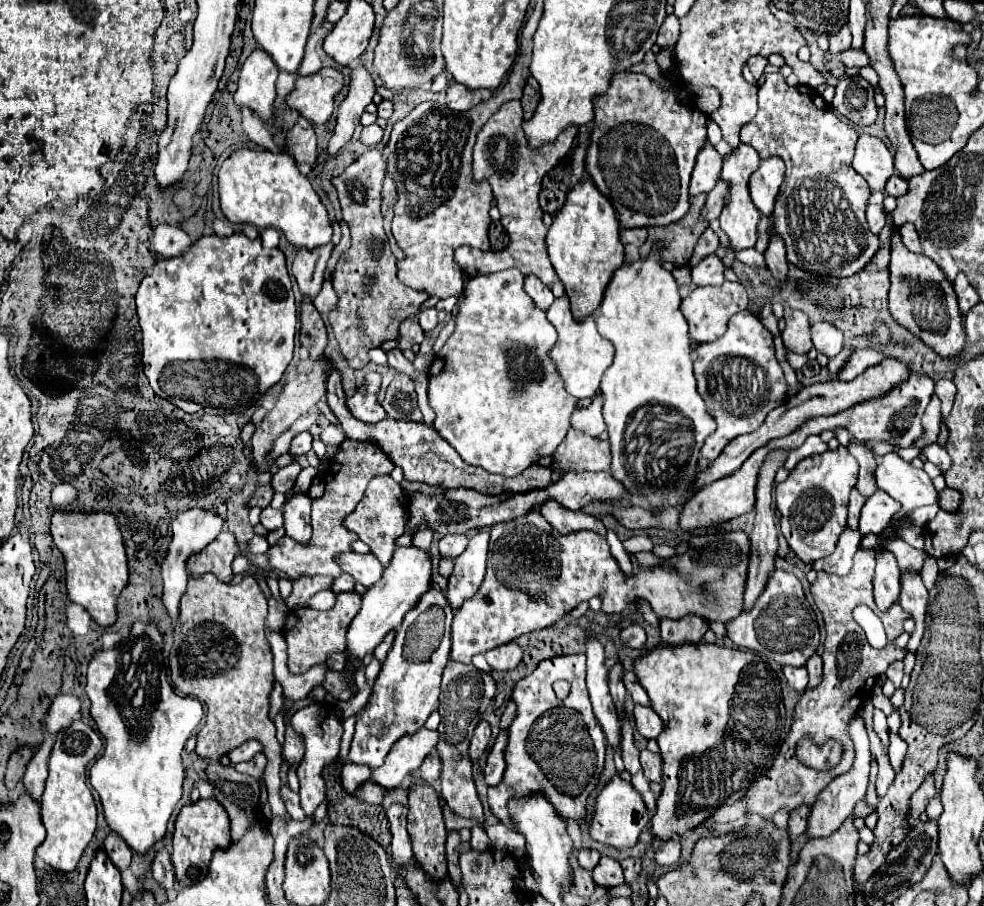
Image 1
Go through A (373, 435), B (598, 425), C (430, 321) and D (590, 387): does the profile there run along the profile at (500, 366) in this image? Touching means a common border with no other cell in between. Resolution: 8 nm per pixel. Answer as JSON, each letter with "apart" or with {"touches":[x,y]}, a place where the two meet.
{"A":{"touches":[462,458]},"B":{"touches":[570,417]},"C":"apart","D":{"touches":[553,362]}}

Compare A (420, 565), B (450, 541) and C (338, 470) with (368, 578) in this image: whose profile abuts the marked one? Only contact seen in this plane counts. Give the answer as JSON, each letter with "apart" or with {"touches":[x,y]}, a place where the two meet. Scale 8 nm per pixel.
{"A":{"touches":[378,581]},"B":"apart","C":{"touches":[338,561]}}

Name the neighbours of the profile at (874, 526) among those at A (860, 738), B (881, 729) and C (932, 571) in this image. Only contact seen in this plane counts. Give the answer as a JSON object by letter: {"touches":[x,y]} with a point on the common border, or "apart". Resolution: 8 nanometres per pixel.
{"A":"apart","B":"apart","C":"apart"}

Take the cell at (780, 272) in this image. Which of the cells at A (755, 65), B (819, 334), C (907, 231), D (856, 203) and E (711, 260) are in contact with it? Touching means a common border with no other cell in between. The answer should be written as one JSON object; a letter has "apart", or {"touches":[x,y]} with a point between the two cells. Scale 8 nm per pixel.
{"A":"apart","B":"apart","C":"apart","D":{"touches":[782,242]},"E":"apart"}

